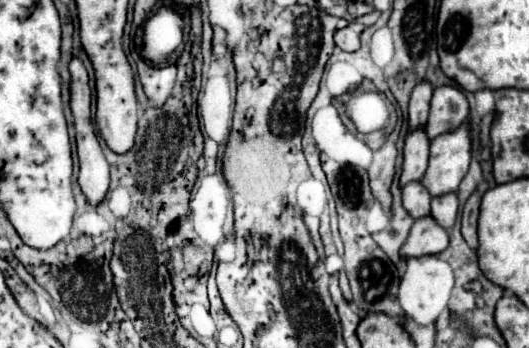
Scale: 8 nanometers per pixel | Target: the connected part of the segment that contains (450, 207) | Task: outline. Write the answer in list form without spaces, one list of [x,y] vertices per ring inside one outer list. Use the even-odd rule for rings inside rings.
[[[445,194],[445,196],[439,196],[439,198],[433,198],[431,200],[431,216],[445,230],[449,230],[455,224],[457,208],[459,208],[457,194]]]

